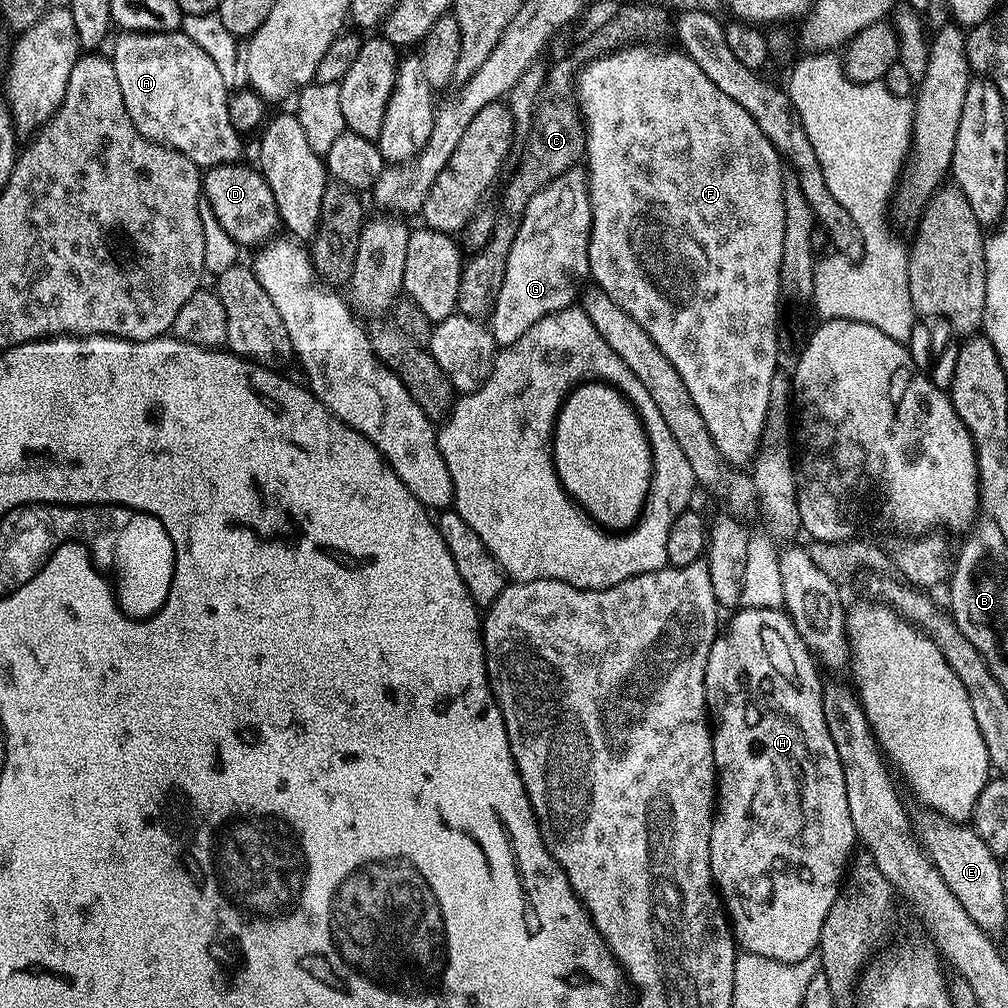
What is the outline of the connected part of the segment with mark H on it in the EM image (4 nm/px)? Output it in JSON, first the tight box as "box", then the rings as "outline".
{"box":[704,607,858,964],"outline":[[[741,607],[736,614],[725,628],[723,625],[714,646],[710,646],[704,683],[710,720],[714,725],[712,745],[716,763],[716,811],[710,830],[712,883],[718,889],[737,945],[750,954],[762,954],[762,958],[774,958],[778,962],[793,964],[817,951],[822,922],[826,922],[826,914],[830,914],[830,906],[834,906],[836,896],[840,893],[846,869],[853,859],[852,847],[857,847],[858,841],[854,822],[850,822],[850,806],[846,806],[846,781],[842,778],[842,762],[838,762],[838,750],[834,750],[830,730],[826,730],[826,714],[822,714],[824,684],[820,680],[821,669],[817,661],[805,646],[804,639],[793,626],[787,611],[778,608]]]}

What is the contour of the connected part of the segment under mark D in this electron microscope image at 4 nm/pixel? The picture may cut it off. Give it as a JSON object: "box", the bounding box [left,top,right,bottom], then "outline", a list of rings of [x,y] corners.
{"box":[202,163,281,249],"outline":[[[244,163],[219,164],[207,169],[202,176],[202,196],[210,210],[214,210],[214,218],[218,218],[222,230],[226,230],[226,234],[230,234],[236,244],[245,249],[255,249],[277,235],[276,228],[281,227],[281,222],[274,194],[270,194],[266,178],[259,167],[252,165],[251,168]]]}

